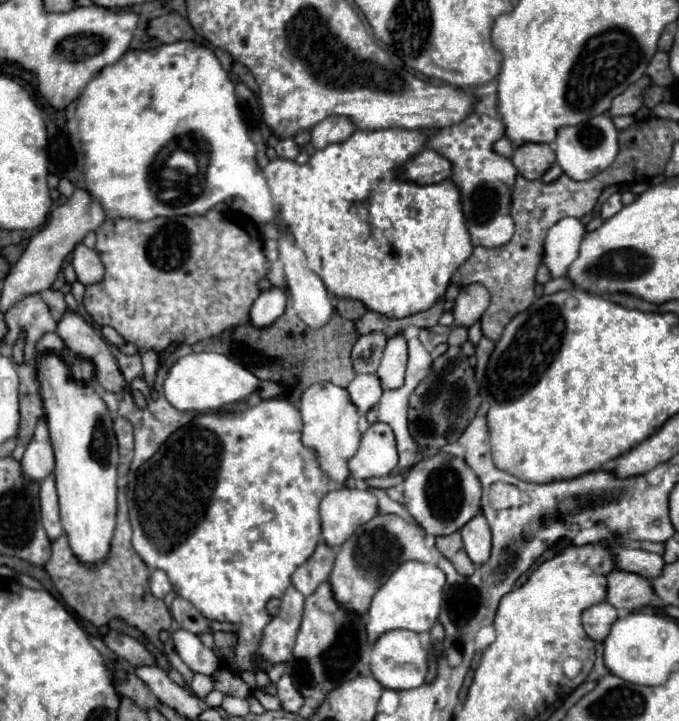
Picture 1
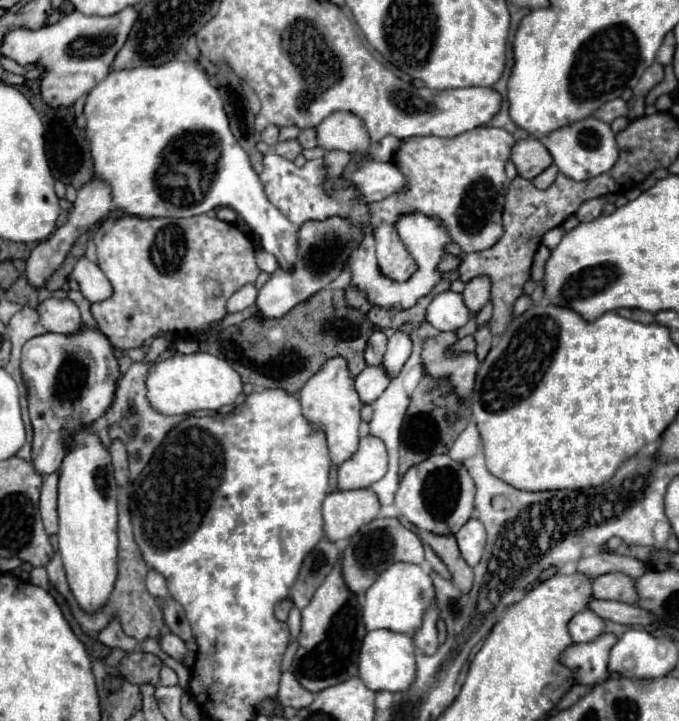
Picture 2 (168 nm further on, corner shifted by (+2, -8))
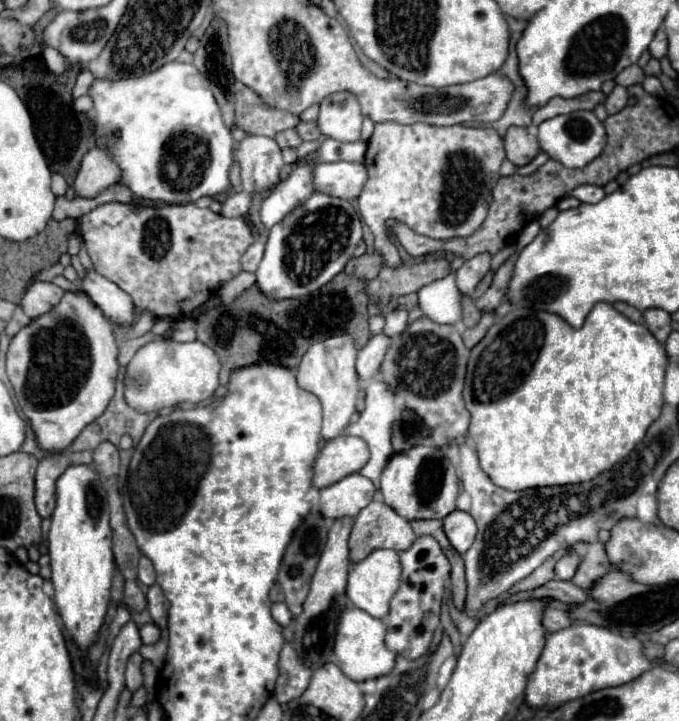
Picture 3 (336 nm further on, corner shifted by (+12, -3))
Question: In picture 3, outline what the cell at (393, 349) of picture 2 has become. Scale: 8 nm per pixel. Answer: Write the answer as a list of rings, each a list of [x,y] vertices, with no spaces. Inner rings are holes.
[[[398,307],[398,309],[390,311],[390,313],[386,315],[384,335],[390,337],[390,339],[394,339],[394,337],[398,337],[400,333],[404,333],[404,329],[406,329],[406,325],[408,325],[406,319],[408,319],[408,311],[406,311],[404,307]]]

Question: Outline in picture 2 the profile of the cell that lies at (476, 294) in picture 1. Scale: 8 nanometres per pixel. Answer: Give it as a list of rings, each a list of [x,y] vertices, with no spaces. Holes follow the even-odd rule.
[[[476,276],[470,282],[466,282],[462,296],[464,296],[464,304],[472,314],[476,314],[490,300],[490,286],[492,282],[488,276]]]

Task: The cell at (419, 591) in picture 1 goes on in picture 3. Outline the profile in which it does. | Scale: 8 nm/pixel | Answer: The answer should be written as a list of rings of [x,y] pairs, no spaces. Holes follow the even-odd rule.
[[[378,549],[372,555],[368,555],[364,561],[352,565],[352,569],[348,573],[346,595],[354,603],[354,607],[366,611],[372,617],[384,619],[384,617],[388,617],[388,605],[390,605],[392,597],[396,595],[396,589],[400,587],[400,573],[402,573],[402,569],[400,569],[398,553],[392,549]]]

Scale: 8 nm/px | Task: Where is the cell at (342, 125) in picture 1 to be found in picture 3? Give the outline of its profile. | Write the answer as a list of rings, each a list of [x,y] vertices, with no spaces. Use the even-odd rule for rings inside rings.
[[[334,93],[320,103],[316,125],[324,137],[352,143],[360,141],[362,119],[360,105],[352,93]]]

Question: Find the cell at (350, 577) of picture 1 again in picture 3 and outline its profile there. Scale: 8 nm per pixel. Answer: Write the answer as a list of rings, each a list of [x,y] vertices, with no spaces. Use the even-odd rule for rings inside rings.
[[[372,501],[368,507],[364,507],[352,525],[350,531],[350,561],[362,561],[364,557],[368,557],[368,553],[372,553],[372,549],[394,549],[394,551],[404,551],[412,547],[412,541],[416,541],[416,535],[410,527],[410,521],[400,517],[392,507],[388,507],[382,501]]]

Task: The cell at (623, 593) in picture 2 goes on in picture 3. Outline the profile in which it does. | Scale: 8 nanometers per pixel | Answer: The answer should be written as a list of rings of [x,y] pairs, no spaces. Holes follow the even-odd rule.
[[[602,543],[586,545],[584,555],[582,555],[582,563],[580,563],[576,575],[572,577],[572,583],[582,587],[584,591],[588,591],[610,569],[612,569],[612,563],[608,561],[608,553],[606,553],[604,545]]]

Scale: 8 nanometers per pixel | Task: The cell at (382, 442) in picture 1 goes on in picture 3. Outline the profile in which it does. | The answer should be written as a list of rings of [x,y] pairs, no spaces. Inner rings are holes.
[[[340,435],[322,447],[314,465],[314,485],[318,489],[334,485],[340,477],[358,473],[364,461],[368,461],[368,445],[360,437]]]

